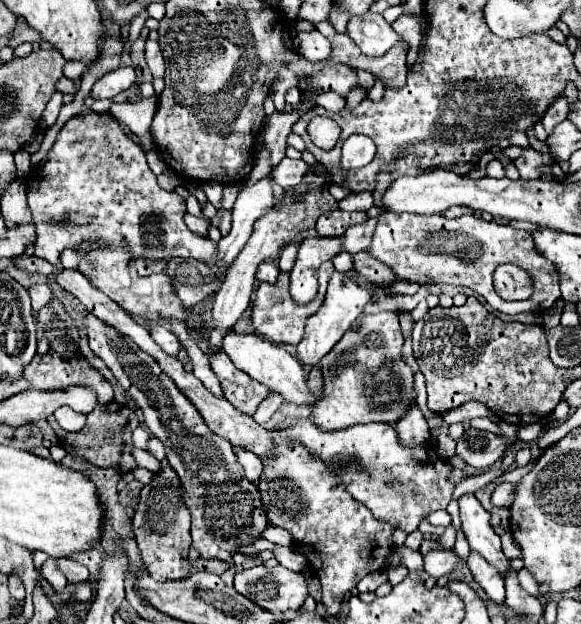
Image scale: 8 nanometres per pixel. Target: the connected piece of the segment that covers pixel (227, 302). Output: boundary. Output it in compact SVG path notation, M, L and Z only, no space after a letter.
M312 163L308 165L308 173L302 177L302 183L308 183L310 189L296 197L294 187L284 189L282 199L278 199L274 203L272 209L268 209L256 223L254 223L254 231L252 237L248 239L248 243L244 245L244 249L240 251L240 255L232 261L230 269L224 275L224 281L220 285L220 291L214 293L214 303L212 303L212 323L208 329L208 359L212 359L212 355L218 353L220 343L224 341L224 335L234 327L234 323L240 319L240 315L246 311L248 303L250 303L250 295L252 295L252 287L256 281L256 269L260 263L278 257L278 253L282 251L282 247L290 245L296 241L296 235L308 229L314 229L316 219L320 215L324 215L324 211L334 211L338 209L338 201L330 195L330 185L334 183L332 173L322 165L322 163Z

